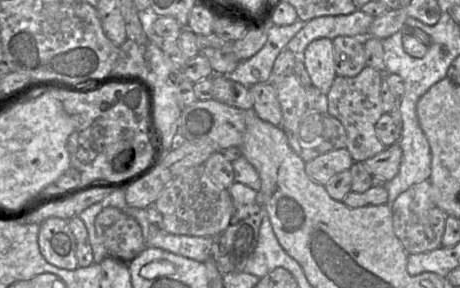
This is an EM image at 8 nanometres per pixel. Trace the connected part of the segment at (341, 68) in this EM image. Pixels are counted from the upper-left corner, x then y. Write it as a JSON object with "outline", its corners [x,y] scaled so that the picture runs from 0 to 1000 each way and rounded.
{"outline":[[[735,125],[722,139],[722,153],[733,260],[772,267],[798,229],[789,135]]]}

